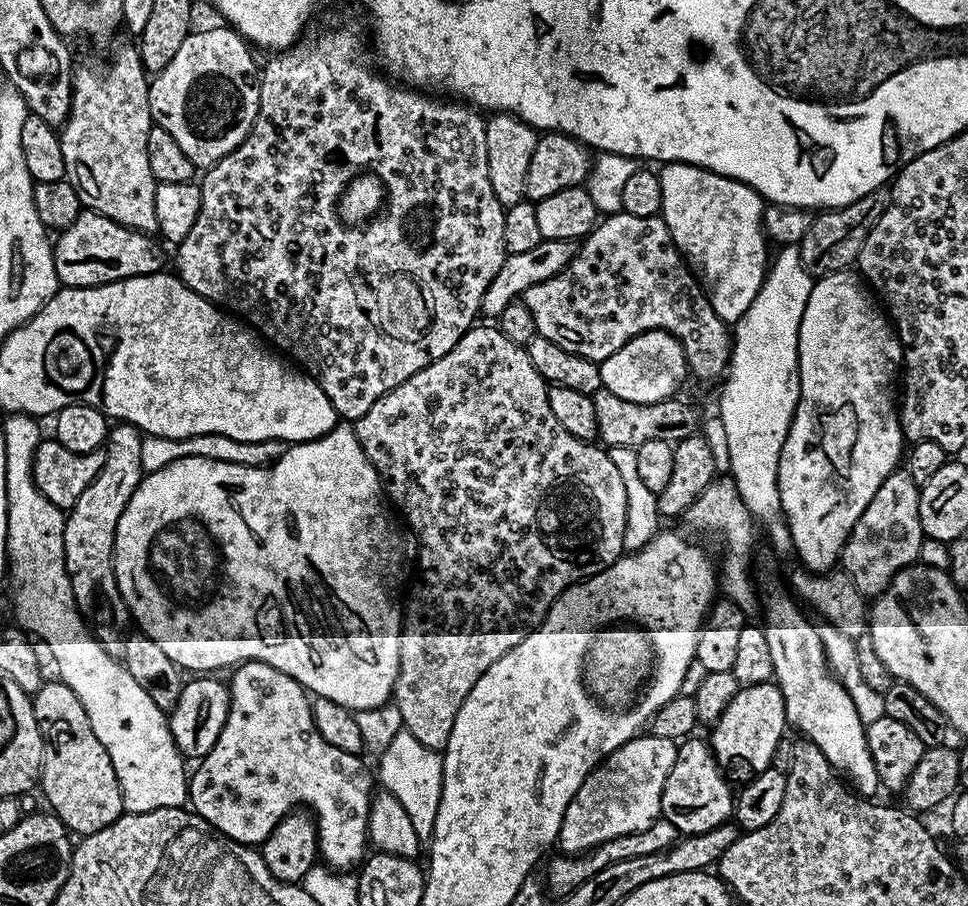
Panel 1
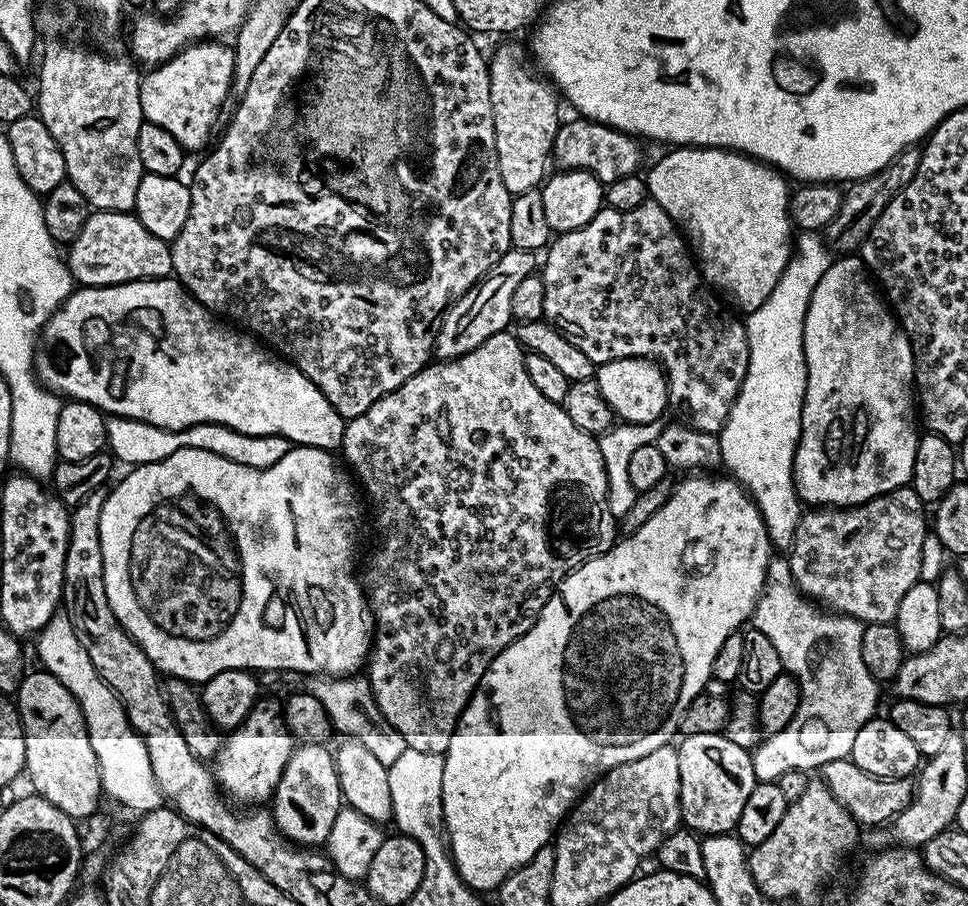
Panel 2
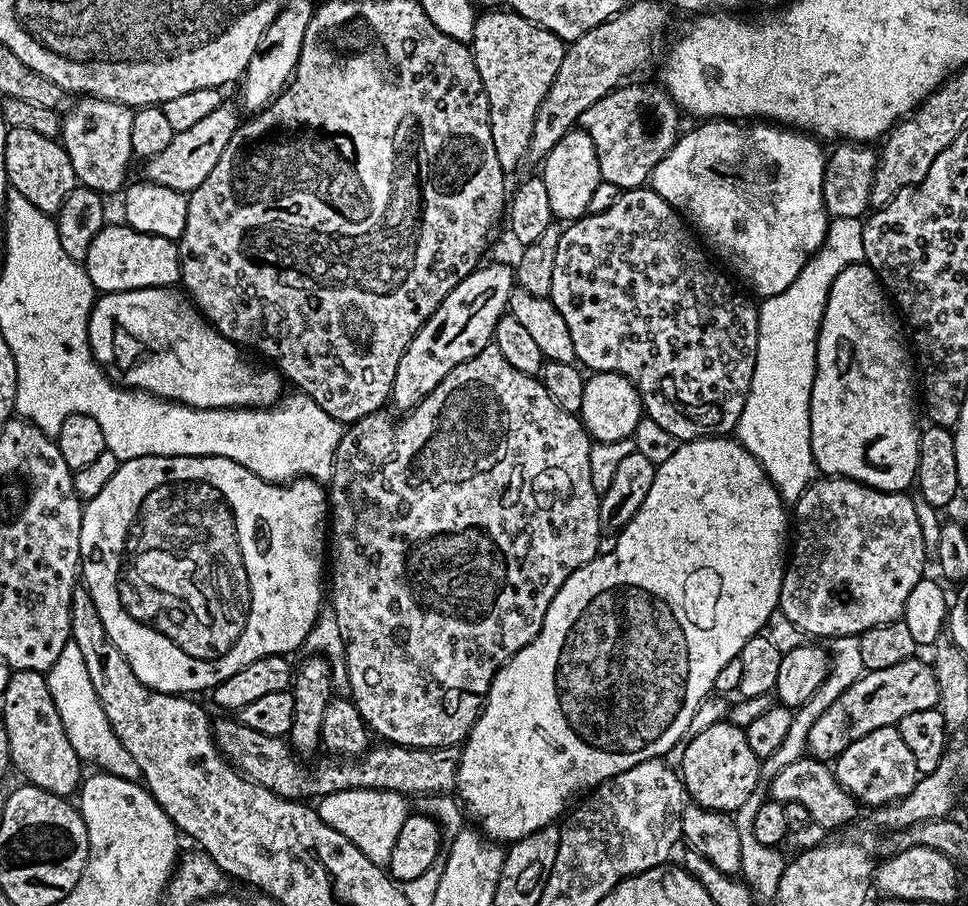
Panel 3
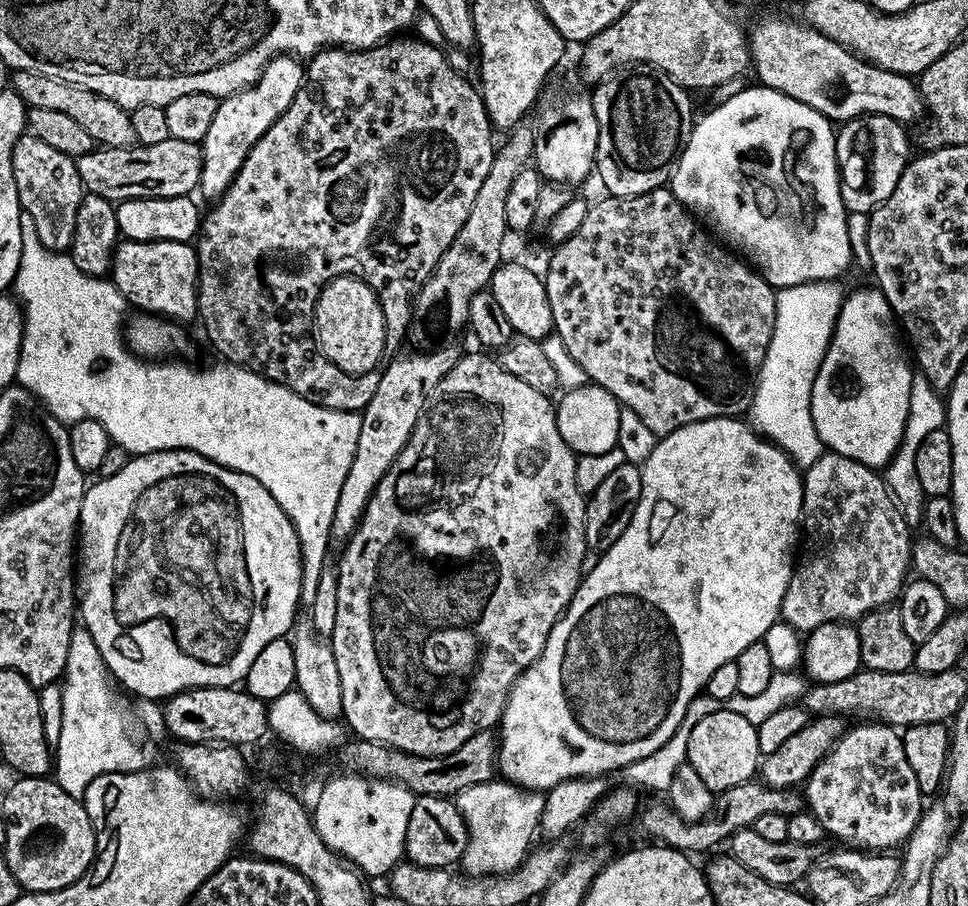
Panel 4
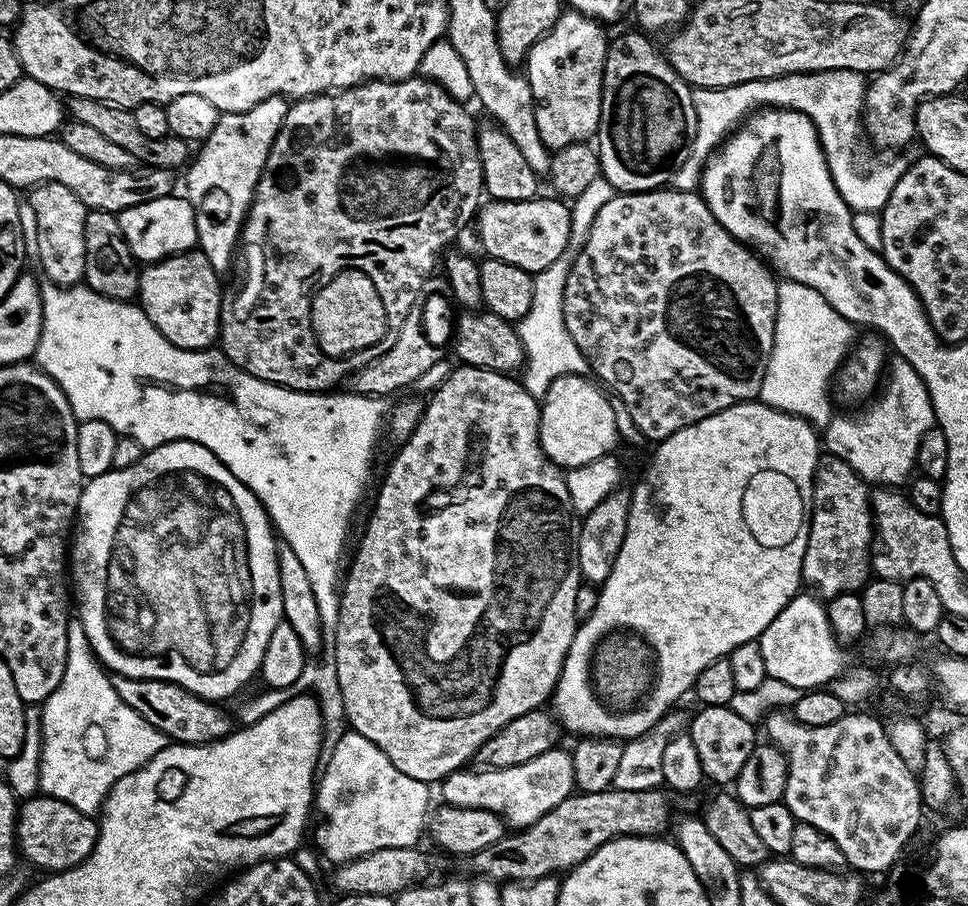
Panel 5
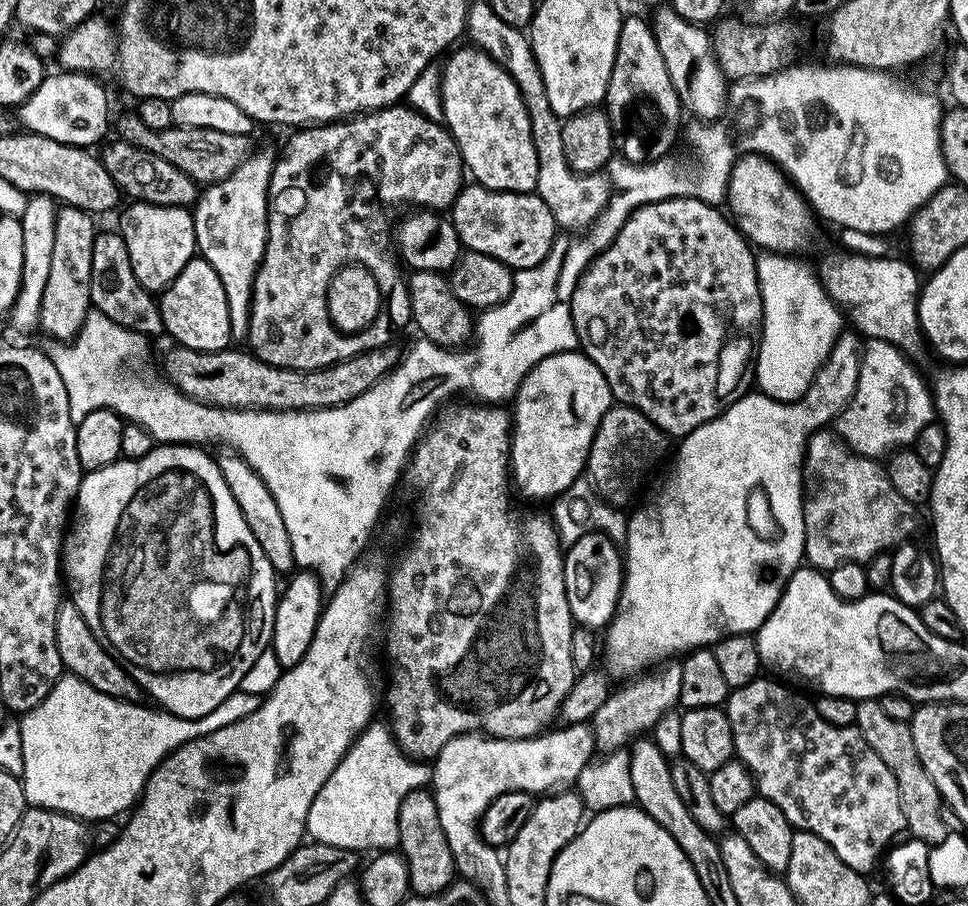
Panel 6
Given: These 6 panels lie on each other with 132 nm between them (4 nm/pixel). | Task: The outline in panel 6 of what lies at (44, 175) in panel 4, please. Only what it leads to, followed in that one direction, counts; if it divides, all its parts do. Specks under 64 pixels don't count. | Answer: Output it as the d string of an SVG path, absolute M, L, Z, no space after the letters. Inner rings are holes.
M60 206L56 209L54 222L54 254L50 254L50 282L46 282L46 291L42 293L42 308L40 310L39 327L44 328L48 336L53 336L56 342L73 340L92 308L90 298L90 262L94 254L94 238L98 231L93 213L83 212L80 208Z

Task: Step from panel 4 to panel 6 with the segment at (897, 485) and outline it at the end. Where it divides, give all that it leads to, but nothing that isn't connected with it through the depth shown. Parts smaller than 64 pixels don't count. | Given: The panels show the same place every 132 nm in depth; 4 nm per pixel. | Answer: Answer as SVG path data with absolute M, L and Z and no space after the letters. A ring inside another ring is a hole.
M882 339L865 341L860 354L858 386L847 406L835 417L834 431L859 456L884 458L915 445L922 426L933 423L932 390L916 373L911 359L899 348Z

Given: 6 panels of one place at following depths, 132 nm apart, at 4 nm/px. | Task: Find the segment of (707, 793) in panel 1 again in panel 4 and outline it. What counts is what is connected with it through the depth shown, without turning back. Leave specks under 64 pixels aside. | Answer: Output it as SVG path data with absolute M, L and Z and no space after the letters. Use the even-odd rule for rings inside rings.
M718 710L709 714L690 731L687 763L698 770L698 775L714 794L742 786L757 775L762 763L756 726L733 710Z

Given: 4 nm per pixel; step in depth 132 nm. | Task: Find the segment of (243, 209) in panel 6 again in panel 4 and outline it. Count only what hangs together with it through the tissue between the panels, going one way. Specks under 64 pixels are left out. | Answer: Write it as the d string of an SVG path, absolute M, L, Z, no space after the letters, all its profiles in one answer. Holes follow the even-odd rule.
M278 55L265 66L252 87L243 88L241 92L234 92L220 100L214 122L210 122L210 130L206 130L202 141L204 161L200 175L201 193L219 198L228 189L246 154L250 154L258 138L262 138L262 134L266 134L266 130L274 126L276 119L288 109L290 102L298 94L300 85L304 83L305 71L305 65L295 55Z

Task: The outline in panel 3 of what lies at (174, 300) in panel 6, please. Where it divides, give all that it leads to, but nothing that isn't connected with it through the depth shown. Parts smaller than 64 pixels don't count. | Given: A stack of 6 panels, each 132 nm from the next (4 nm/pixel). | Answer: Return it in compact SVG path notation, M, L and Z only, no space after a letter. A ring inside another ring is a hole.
M123 222L105 223L94 242L90 242L90 250L82 263L90 282L100 294L129 292L139 288L171 288L181 283L177 241L139 232Z

